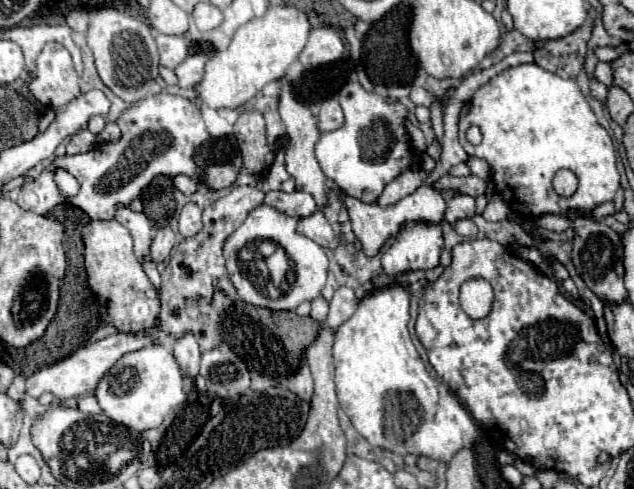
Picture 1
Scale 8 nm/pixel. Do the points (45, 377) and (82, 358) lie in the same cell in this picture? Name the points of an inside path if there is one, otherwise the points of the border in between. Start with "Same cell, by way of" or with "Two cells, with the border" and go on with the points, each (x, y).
Same cell, by way of (64, 367)

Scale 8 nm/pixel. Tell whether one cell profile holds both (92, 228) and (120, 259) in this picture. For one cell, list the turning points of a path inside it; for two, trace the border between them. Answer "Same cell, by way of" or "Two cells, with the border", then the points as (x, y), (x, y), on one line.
Same cell, by way of (112, 239)

